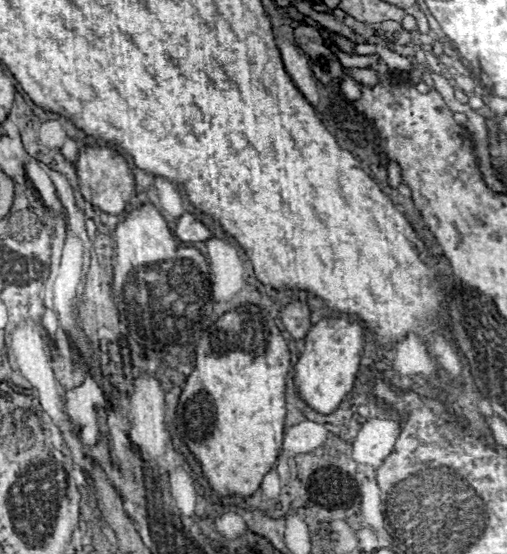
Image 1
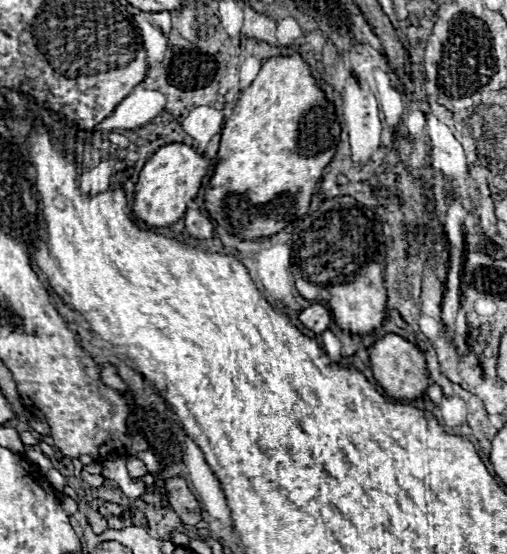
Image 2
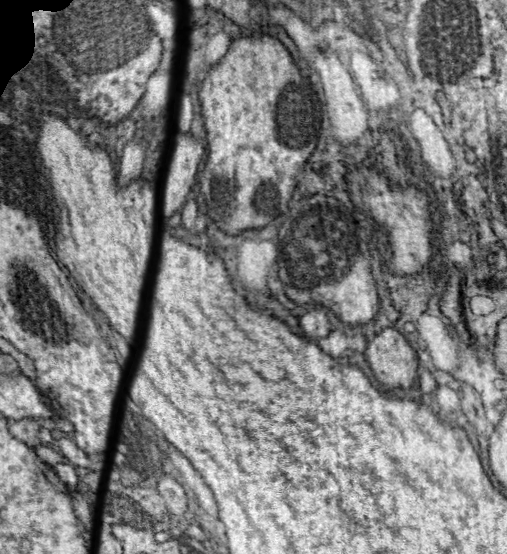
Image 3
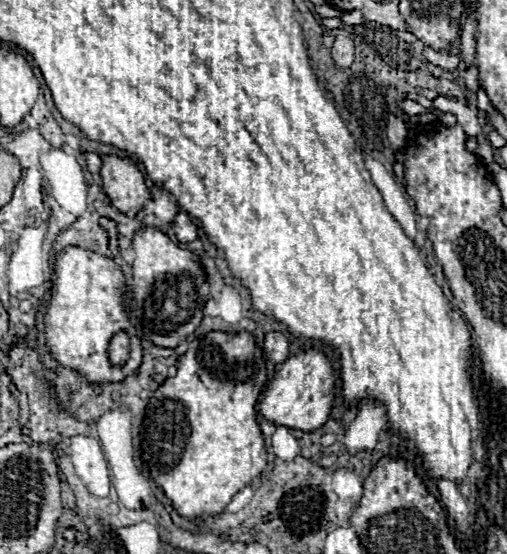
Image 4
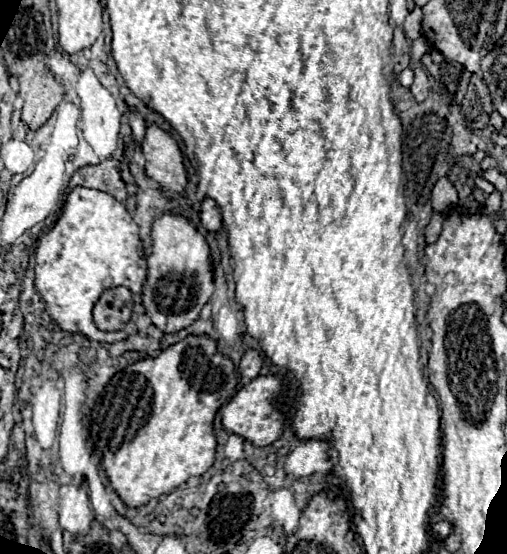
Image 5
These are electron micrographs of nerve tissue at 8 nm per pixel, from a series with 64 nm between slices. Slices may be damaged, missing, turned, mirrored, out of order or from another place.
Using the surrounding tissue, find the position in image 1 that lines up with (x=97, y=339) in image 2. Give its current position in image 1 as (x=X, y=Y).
(x=401, y=206)

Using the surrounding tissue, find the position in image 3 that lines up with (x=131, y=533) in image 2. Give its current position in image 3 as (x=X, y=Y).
(x=119, y=526)

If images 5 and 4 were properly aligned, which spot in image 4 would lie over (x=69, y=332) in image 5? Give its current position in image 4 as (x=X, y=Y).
(x=88, y=392)

